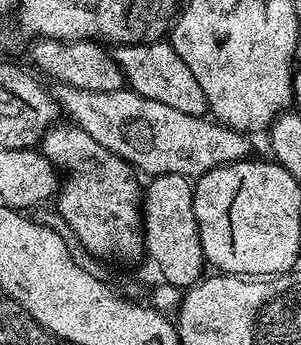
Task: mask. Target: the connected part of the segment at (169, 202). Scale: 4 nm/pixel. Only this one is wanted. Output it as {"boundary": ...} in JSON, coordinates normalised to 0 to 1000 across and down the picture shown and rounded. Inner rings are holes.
{"boundary":[[[525,504],[498,528],[475,551],[482,736],[522,768],[538,820],[598,835],[648,829],[684,791],[688,762],[648,638],[645,530],[601,504]]]}

